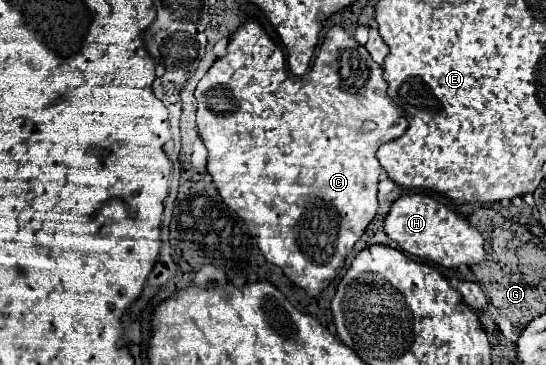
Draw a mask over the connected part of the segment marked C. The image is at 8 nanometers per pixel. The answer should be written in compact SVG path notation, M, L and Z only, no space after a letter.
M251 17L241 27L237 27L233 31L233 35L229 37L227 53L223 57L219 57L211 65L211 69L205 73L205 77L199 81L199 85L195 89L195 99L197 99L199 135L203 137L205 147L209 151L207 171L211 173L213 185L217 187L223 203L247 223L249 233L257 239L257 245L263 251L267 261L281 267L283 273L297 287L305 289L309 295L319 295L329 285L329 281L335 279L337 273L343 269L345 259L351 253L353 245L357 243L357 239L363 235L363 231L367 229L367 225L371 223L371 219L377 213L377 185L379 185L381 165L379 165L375 153L377 153L379 145L403 135L403 131L407 129L407 119L405 119L403 109L393 99L389 99L389 95L387 95L387 83L383 79L383 67L375 65L369 51L363 45L359 45L341 25L333 25L327 31L327 35L325 35L325 39L323 39L323 43L315 55L311 71L307 71L303 77L295 77L285 67L285 55L283 55L281 47L267 35L267 31L259 23L259 19Z

